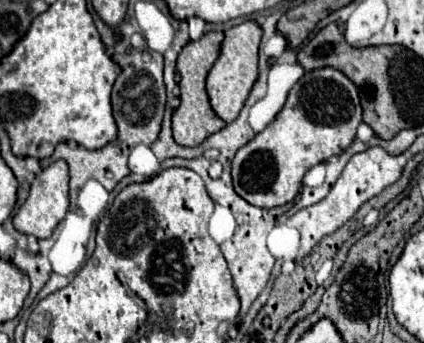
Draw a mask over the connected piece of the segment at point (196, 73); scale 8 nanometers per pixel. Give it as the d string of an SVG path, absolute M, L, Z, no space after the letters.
M216 30L206 32L200 40L188 42L182 48L182 52L178 54L176 70L180 74L180 82L178 82L178 86L180 86L180 106L172 114L172 134L174 134L176 144L180 144L180 146L198 146L204 138L218 132L226 124L222 118L216 116L208 98L206 98L206 104L204 104L204 80L206 80L206 74L212 68L214 60L218 58L222 38L224 38L222 32L216 32Z

